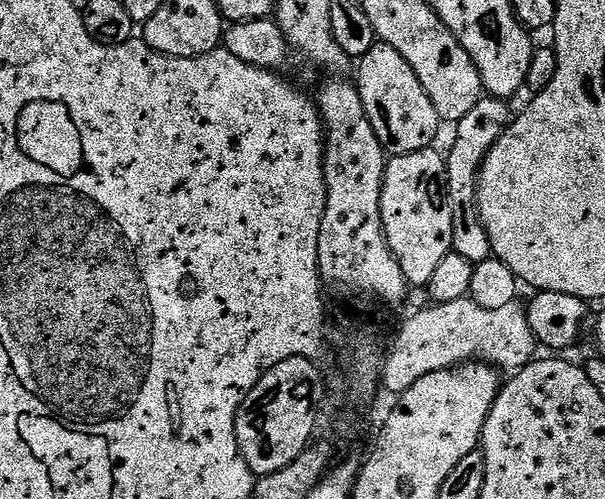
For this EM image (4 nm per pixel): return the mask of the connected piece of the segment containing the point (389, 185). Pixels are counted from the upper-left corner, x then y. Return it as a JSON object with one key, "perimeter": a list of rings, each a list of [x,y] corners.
{"perimeter":[[[441,150],[404,153],[387,162],[380,193],[380,217],[388,249],[392,249],[392,257],[396,257],[404,271],[407,284],[411,288],[425,289],[441,259],[454,249],[452,209],[446,192],[446,161]]]}

